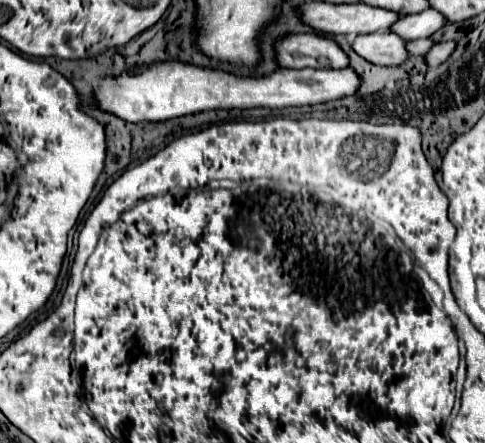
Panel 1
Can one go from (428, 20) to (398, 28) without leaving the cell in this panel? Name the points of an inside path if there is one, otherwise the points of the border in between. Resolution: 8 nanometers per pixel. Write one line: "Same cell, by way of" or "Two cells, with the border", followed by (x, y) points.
Same cell, by way of (413, 30)

